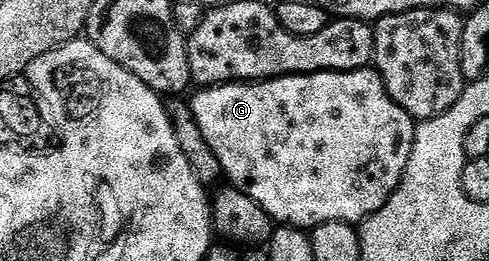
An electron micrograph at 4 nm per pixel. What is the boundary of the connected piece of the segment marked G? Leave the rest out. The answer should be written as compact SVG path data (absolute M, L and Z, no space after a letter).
M371 67L359 68L356 72L310 72L306 76L279 76L276 80L259 82L237 82L235 84L219 84L216 88L200 88L196 97L191 97L192 113L198 122L198 130L210 142L210 150L218 158L227 183L246 194L254 202L258 202L261 210L277 225L291 226L311 230L322 222L346 222L353 226L364 223L368 217L382 210L386 202L395 194L400 186L400 179L406 170L406 162L410 162L410 150L414 146L414 134L417 121L413 120L386 90L380 73Z

